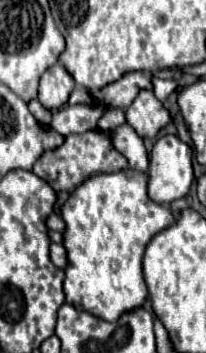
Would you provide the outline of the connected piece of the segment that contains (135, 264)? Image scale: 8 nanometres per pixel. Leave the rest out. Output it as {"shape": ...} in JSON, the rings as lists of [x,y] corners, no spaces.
{"shape":[[[125,168],[113,174],[97,174],[85,180],[63,204],[61,216],[67,224],[63,232],[65,238],[63,244],[67,248],[67,258],[69,258],[69,264],[65,268],[67,304],[81,308],[107,322],[113,322],[125,312],[133,312],[133,308],[141,308],[145,304],[149,296],[141,266],[145,246],[157,232],[169,228],[175,222],[167,206],[161,206],[147,196],[147,180],[149,180],[147,172],[137,172],[133,168]]]}

